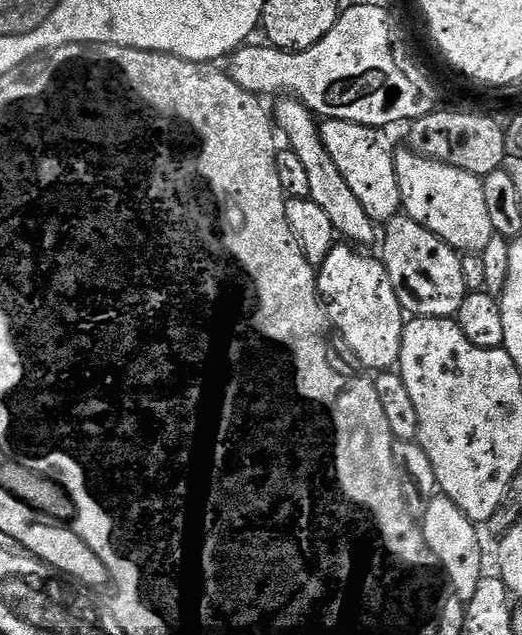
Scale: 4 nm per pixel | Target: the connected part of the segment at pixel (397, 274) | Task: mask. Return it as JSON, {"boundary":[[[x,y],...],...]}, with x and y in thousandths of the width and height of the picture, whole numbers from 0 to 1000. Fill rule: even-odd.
{"boundary":[[[764,339],[738,350],[728,409],[739,419],[759,471],[795,499],[870,499],[895,465],[879,394],[851,383],[787,342]]]}

